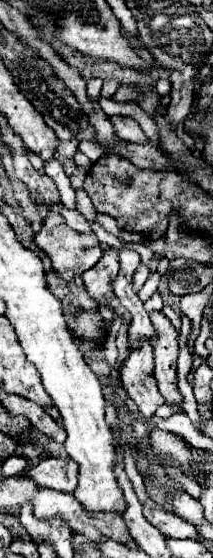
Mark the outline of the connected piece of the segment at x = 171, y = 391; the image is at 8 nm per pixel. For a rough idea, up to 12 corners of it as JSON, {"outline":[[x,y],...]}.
{"outline":[[151,313],[155,379],[167,405],[177,407],[177,331],[163,313]]}

